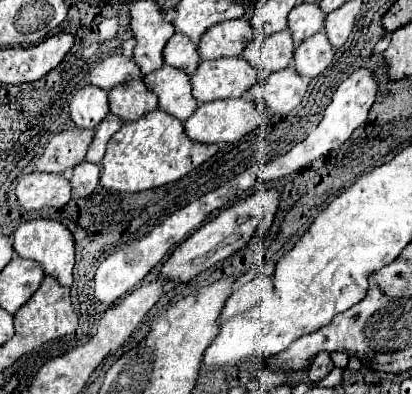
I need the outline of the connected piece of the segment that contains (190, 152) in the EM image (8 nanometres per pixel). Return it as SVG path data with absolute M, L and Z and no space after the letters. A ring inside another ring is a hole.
M161 109L147 113L139 121L125 123L107 143L107 153L101 161L101 187L117 193L137 193L173 183L189 171L205 163L217 153L217 145L191 141L183 133L183 123Z

